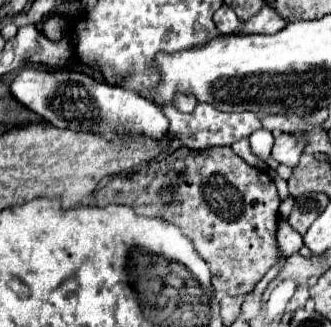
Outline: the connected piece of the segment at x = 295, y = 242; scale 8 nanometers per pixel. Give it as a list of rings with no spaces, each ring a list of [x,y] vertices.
[[[284,225],[278,231],[278,245],[284,251],[284,255],[290,257],[292,253],[296,253],[302,247],[302,235],[298,231],[294,231],[290,225]]]

